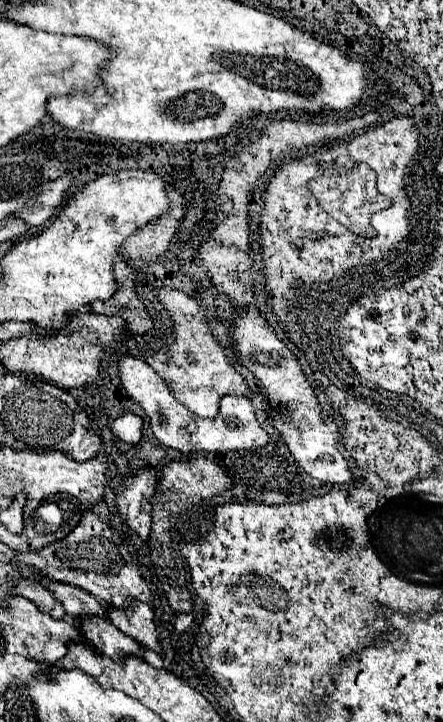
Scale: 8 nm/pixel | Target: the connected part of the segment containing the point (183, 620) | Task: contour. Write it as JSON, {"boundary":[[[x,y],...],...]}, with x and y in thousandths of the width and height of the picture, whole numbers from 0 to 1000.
{"boundary":[[[406,849],[395,855],[391,866],[397,874],[415,875],[438,859],[440,852],[436,849]]]}

